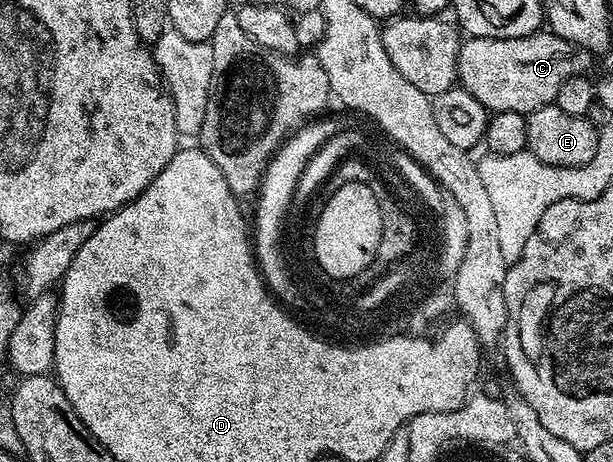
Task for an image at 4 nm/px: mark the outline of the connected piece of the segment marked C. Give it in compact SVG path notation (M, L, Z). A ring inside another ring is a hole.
M548 29L509 39L468 37L460 45L456 77L459 86L464 87L470 97L478 97L489 113L513 111L526 117L534 109L555 103L563 83L587 72L588 59L589 52L580 50Z

